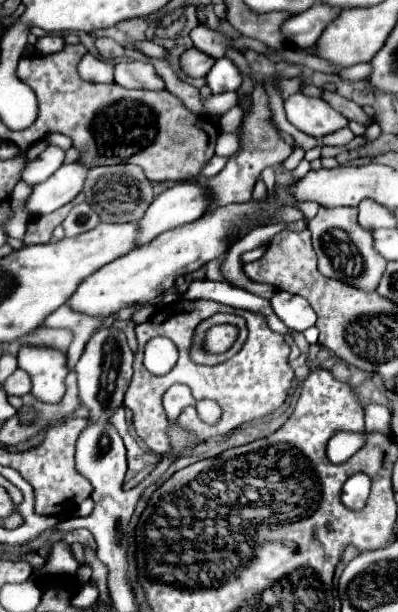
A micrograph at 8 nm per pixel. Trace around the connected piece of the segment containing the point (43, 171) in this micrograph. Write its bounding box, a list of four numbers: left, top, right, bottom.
[22,144,64,186]

